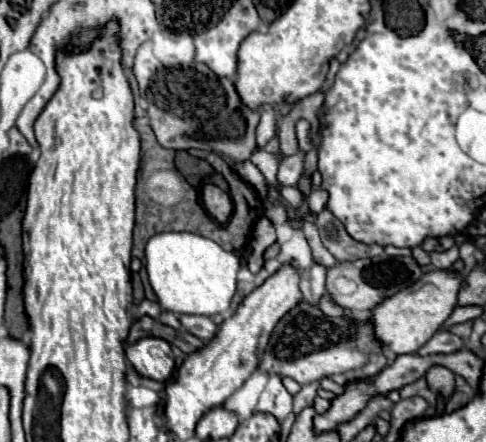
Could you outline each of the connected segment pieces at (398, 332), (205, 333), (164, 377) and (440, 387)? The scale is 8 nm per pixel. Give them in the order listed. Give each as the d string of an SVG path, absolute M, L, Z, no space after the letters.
M452 268L430 270L418 282L386 298L382 306L374 308L372 314L374 330L378 338L384 342L382 354L388 358L388 362L394 362L394 358L400 354L414 354L422 344L426 344L440 330L444 320L456 308L460 284L462 284L462 276Z
M182 314L178 316L180 324L194 336L198 336L200 340L212 340L216 336L216 324L212 322L212 318L206 318L206 316L188 316L188 314Z
M142 338L142 342L130 344L126 348L126 358L144 378L158 382L172 382L174 378L174 354L170 344L162 342L162 338Z
M432 366L426 372L426 380L430 382L430 388L434 392L440 392L444 398L450 398L456 390L454 386L454 372L444 368L444 366Z

